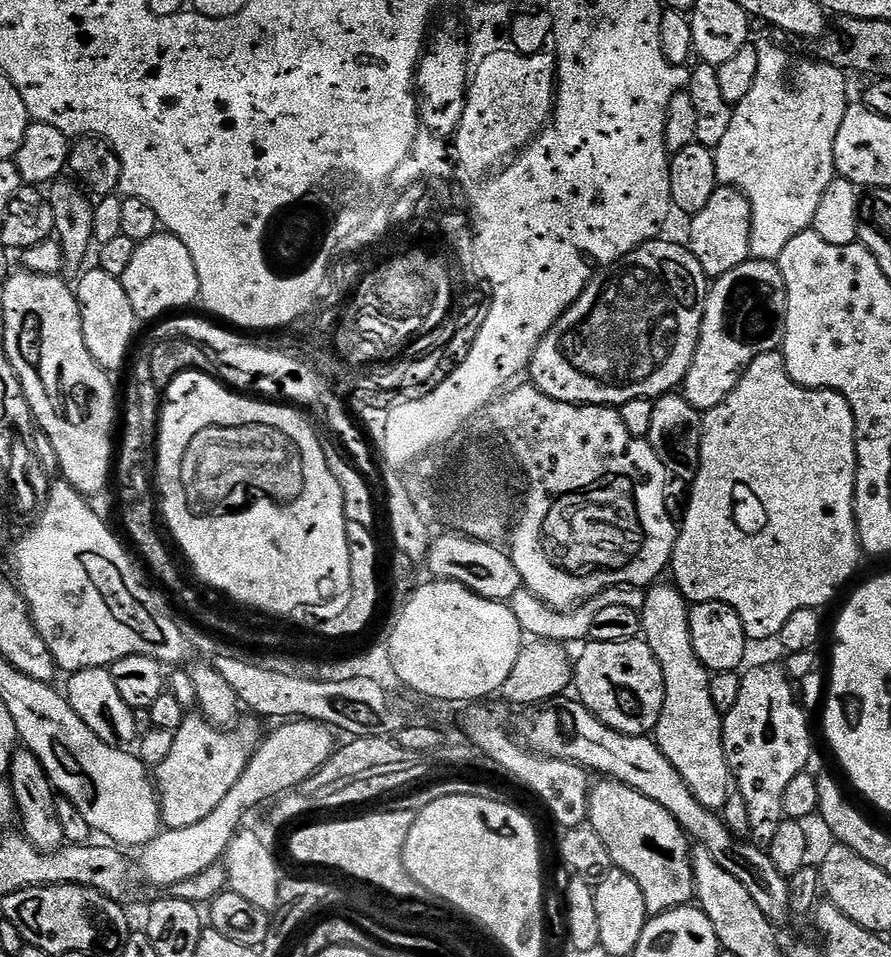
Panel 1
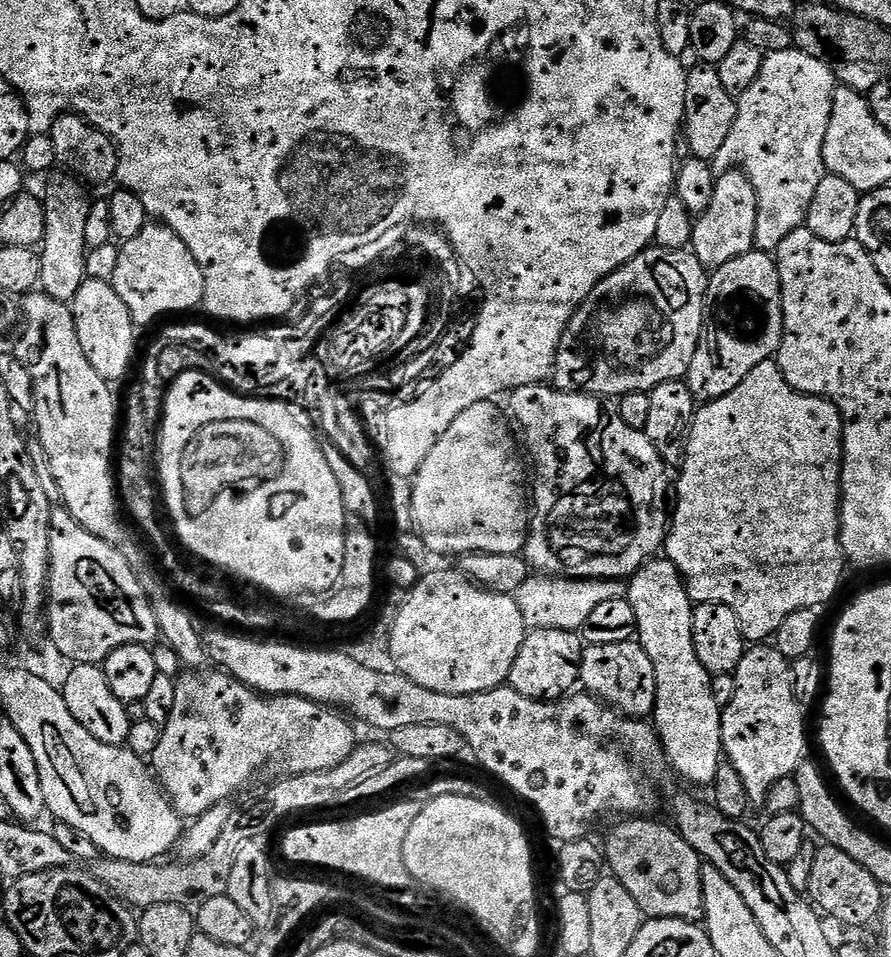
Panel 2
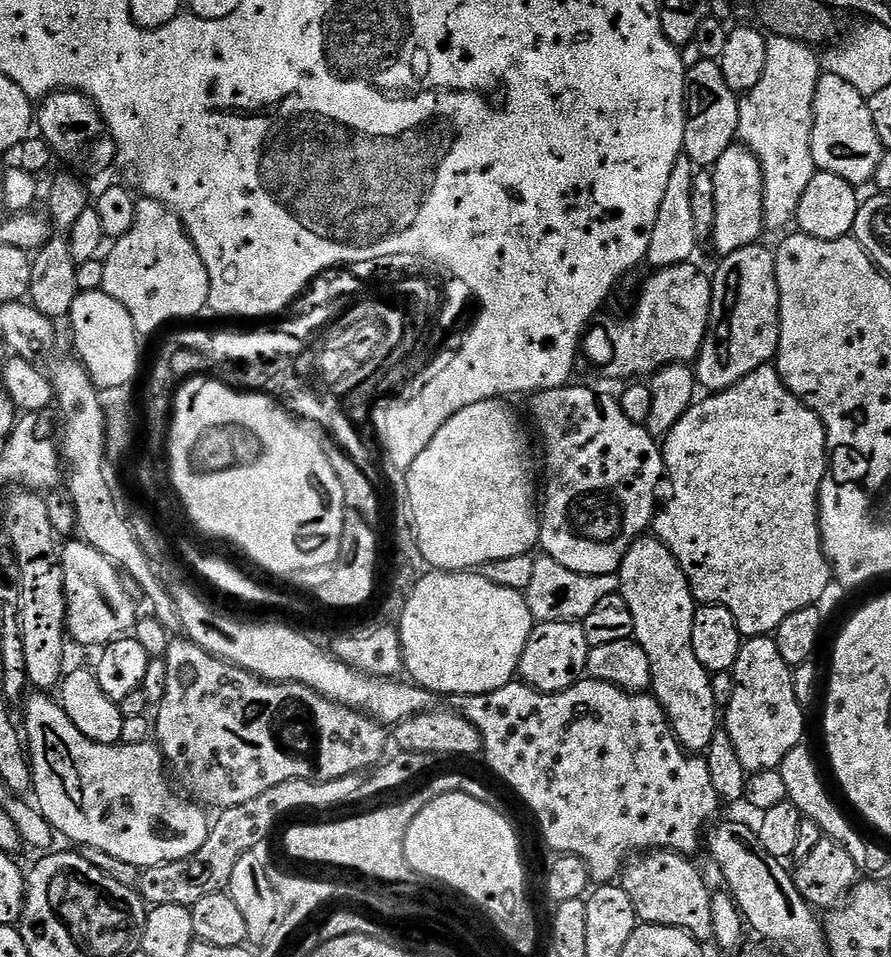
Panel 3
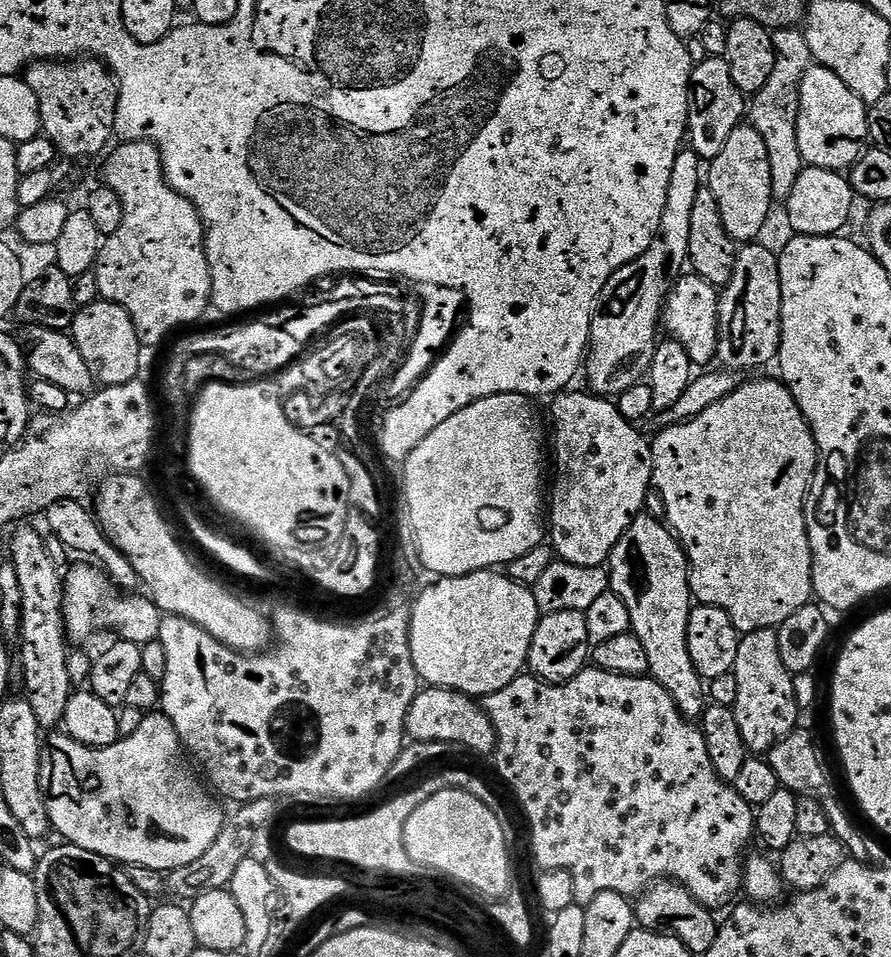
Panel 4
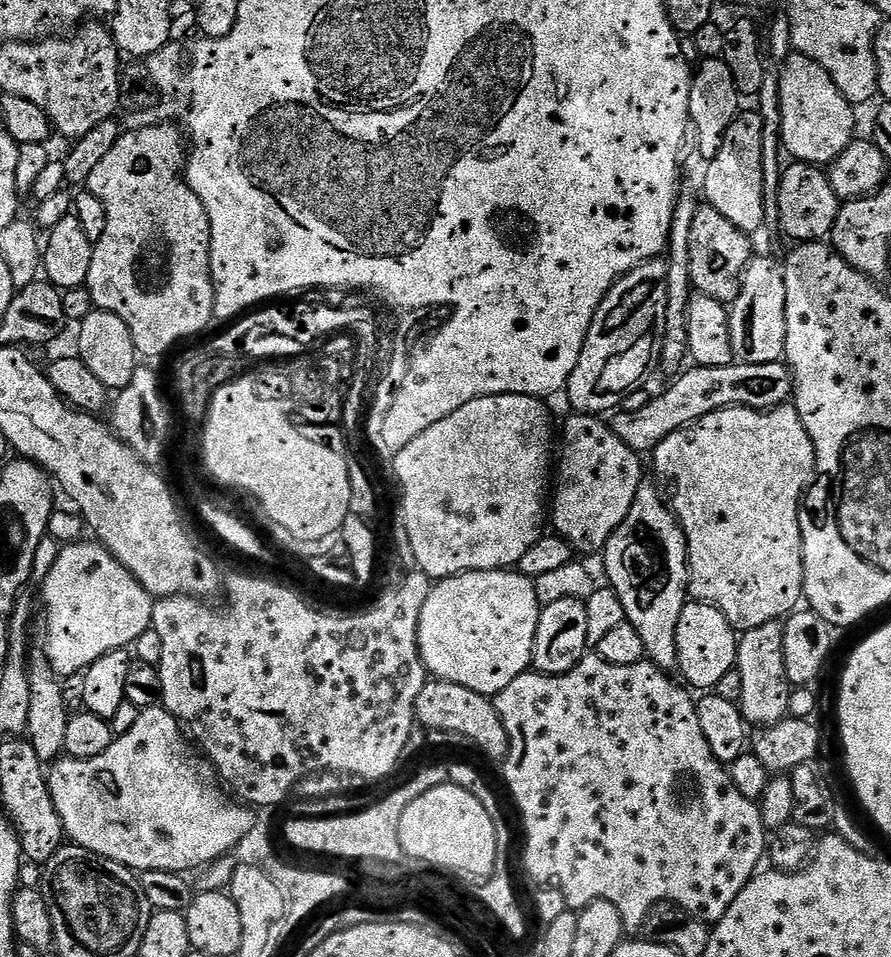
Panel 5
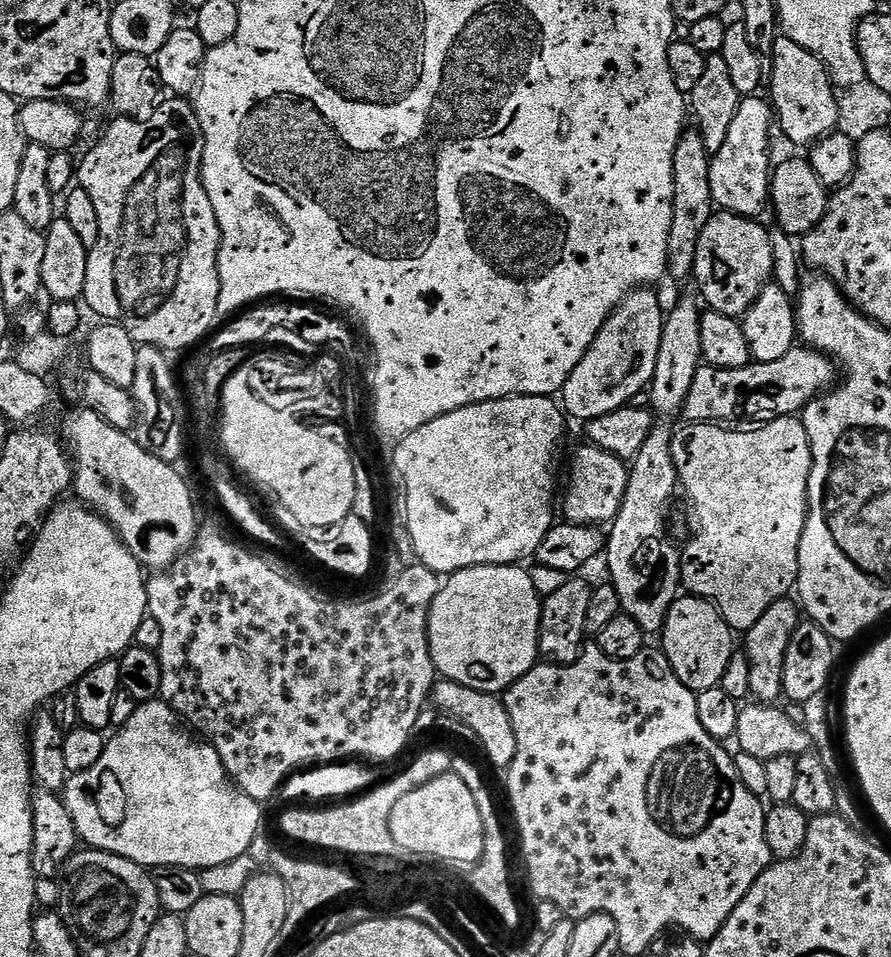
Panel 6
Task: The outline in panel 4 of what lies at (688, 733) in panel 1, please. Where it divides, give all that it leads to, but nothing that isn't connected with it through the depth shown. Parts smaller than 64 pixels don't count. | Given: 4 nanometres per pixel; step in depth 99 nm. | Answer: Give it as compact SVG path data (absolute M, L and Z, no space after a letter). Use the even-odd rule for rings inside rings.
M648 515L636 516L634 522L630 522L626 534L618 538L618 546L614 546L606 565L611 575L610 588L620 595L622 602L626 602L626 610L630 610L631 632L646 649L647 675L657 680L666 690L666 694L674 698L678 710L686 719L696 722L703 716L706 707L706 684L701 680L698 670L694 670L694 662L690 662L688 649L688 619L694 607L692 587L688 585L688 556L667 523Z

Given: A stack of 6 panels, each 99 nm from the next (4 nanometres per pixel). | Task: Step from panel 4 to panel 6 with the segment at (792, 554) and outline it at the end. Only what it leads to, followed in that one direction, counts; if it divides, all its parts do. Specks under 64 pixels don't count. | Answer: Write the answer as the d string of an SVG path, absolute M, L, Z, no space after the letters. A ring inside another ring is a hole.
M783 416L777 420L770 421L769 424L762 424L753 427L751 430L729 430L727 427L719 424L693 424L691 422L683 425L685 428L677 427L672 433L672 453L674 454L674 466L676 467L676 474L678 477L678 484L681 489L684 488L688 491L688 496L692 499L692 504L696 507L696 520L700 523L700 529L696 532L696 537L689 542L688 545L683 545L680 553L680 582L685 593L700 596L703 600L711 600L715 604L716 609L722 614L722 618L728 623L729 628L733 633L746 634L754 626L754 622L758 622L758 618L762 618L762 614L766 614L766 610L770 610L770 606L774 606L774 602L785 599L795 589L796 579L798 578L798 550L800 549L800 543L802 542L802 530L804 529L804 523L808 517L808 479L810 478L810 470L812 469L812 447L808 441L808 435L804 429L803 419L796 416Z

